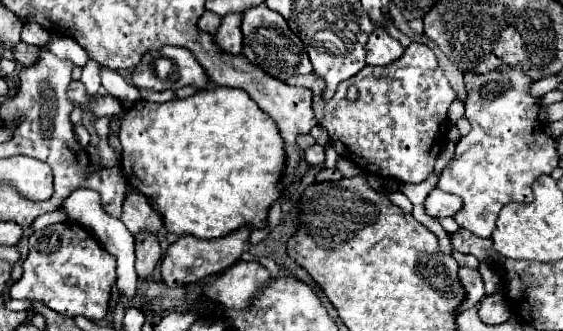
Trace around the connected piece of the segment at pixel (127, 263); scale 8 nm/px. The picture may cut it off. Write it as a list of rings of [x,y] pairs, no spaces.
[[[90,188],[74,190],[66,198],[62,210],[68,212],[72,222],[78,222],[84,228],[88,228],[96,236],[96,240],[116,258],[116,262],[118,262],[118,280],[116,280],[116,284],[118,284],[120,292],[126,294],[126,298],[132,300],[136,296],[136,270],[134,270],[134,238],[128,232],[128,228],[118,218],[114,220],[114,218],[110,218],[110,214],[106,214],[102,210],[102,204],[98,202],[98,194],[94,194],[94,190],[90,190]]]

